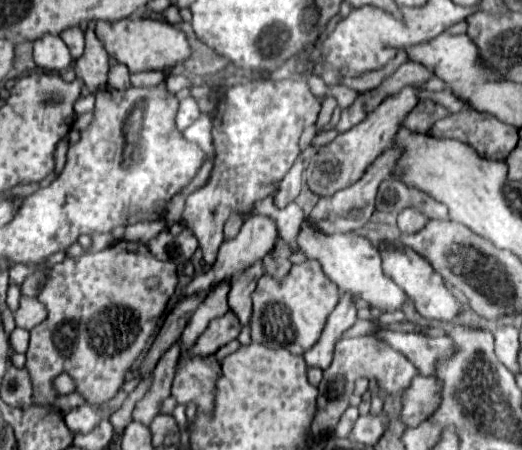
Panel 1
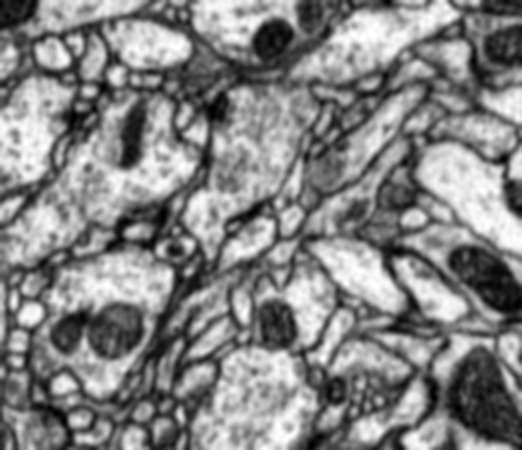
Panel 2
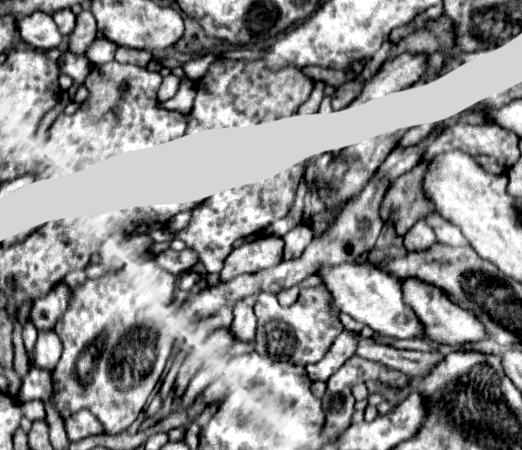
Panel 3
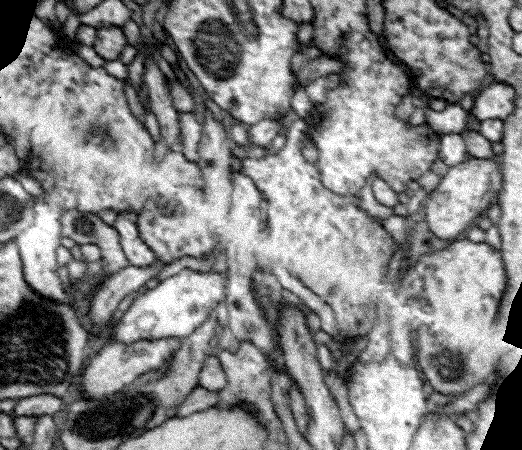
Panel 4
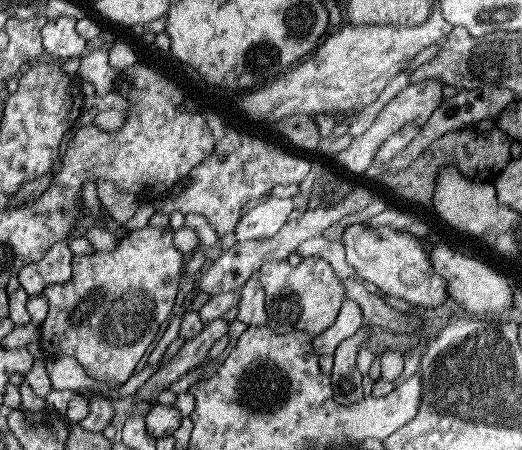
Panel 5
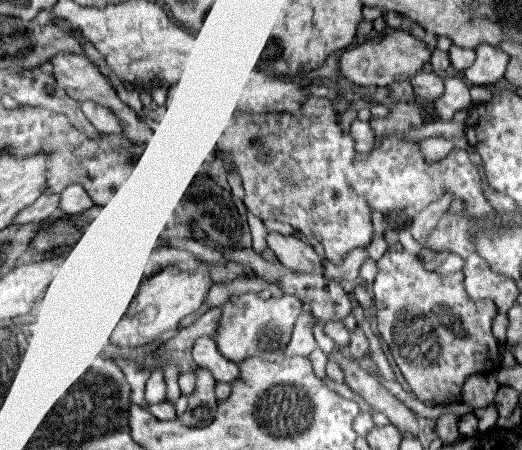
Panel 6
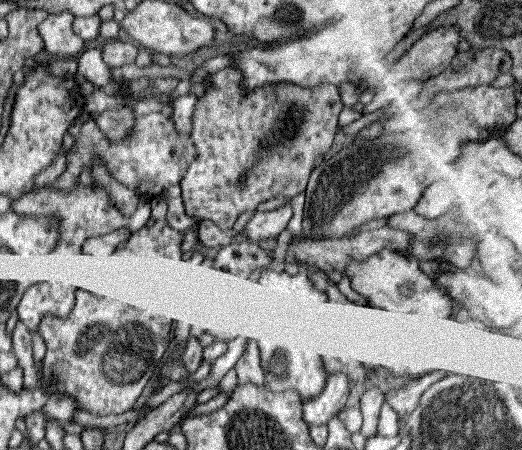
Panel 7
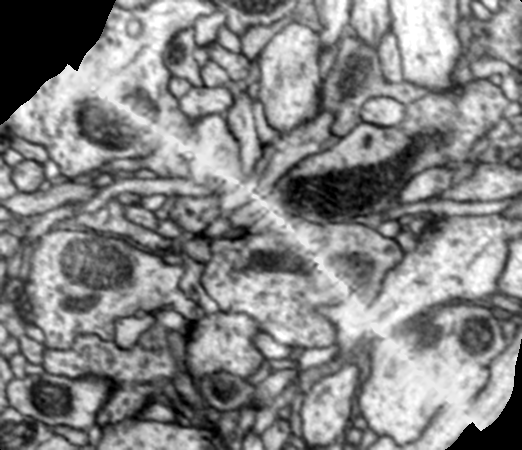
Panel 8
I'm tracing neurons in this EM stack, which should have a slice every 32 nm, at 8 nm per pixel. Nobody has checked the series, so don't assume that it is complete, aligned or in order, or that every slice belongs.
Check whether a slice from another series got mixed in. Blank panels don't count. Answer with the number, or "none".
none

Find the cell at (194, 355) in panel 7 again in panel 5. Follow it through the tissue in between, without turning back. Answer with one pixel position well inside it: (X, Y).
(191, 327)

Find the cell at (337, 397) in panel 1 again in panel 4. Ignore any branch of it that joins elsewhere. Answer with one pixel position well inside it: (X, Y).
(83, 229)

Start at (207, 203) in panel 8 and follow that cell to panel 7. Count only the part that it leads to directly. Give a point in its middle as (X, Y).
(233, 266)

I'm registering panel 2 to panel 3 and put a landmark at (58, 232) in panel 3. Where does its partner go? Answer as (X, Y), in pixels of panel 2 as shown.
(46, 211)

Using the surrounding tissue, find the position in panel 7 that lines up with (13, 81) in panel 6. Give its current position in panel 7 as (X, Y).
(493, 61)

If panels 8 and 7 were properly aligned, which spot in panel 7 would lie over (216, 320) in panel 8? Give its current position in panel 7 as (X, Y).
(167, 180)

